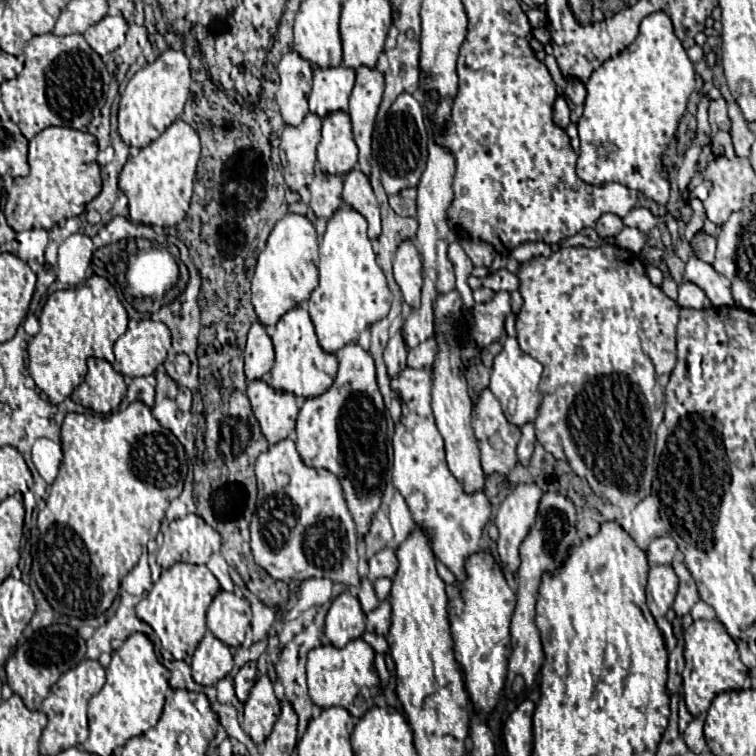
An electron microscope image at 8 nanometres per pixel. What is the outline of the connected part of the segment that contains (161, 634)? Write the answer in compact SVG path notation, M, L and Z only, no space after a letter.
M176 562L172 568L162 570L160 580L154 584L154 588L136 606L136 614L154 628L162 647L168 650L175 660L183 660L186 656L194 654L198 642L202 640L202 636L206 632L206 610L208 610L210 602L214 600L214 596L218 592L220 592L220 584L218 584L214 574L206 566L194 566L194 564L186 564L186 562Z

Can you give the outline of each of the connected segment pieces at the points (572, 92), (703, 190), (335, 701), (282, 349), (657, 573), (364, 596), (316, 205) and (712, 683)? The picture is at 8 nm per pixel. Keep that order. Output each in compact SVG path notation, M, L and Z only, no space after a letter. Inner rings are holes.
M570 78L568 80L568 84L566 84L566 90L564 90L564 94L572 100L572 104L574 106L582 106L584 104L584 96L586 96L586 88L584 88L584 84L580 82L580 80L576 80L576 78Z
M703 181L700 185L694 188L692 192L688 192L688 194L686 194L686 202L694 198L698 198L701 201L705 200L708 197L708 192L710 192L710 188L712 188L711 184L709 182Z
M352 640L344 648L334 648L332 644L322 644L307 655L308 694L312 702L320 708L342 706L354 718L360 718L374 706L374 698L380 692L380 678L374 666L374 650L362 640Z
M304 306L292 308L292 312L286 312L280 318L272 332L272 344L276 350L276 364L270 372L270 386L276 392L290 392L296 398L308 400L324 394L332 386L338 372L338 360L334 354L328 354L320 348L314 324Z
M666 564L666 566L650 566L648 572L648 588L646 588L646 604L652 612L654 618L666 616L666 612L670 610L674 598L678 592L678 578L674 574L674 570Z
M362 578L362 582L360 582L358 600L360 600L364 612L370 612L372 608L376 608L376 604L380 604L380 600L376 598L376 592L374 592L374 588L372 588L372 582L370 582L368 578Z
M314 176L310 184L310 208L318 218L332 218L342 206L342 178L340 176Z
M694 620L684 632L684 640L686 640L686 650L684 650L686 668L682 672L684 700L688 712L692 716L698 716L708 710L710 702L720 692L740 690L748 676L748 668L740 660L736 642L730 638L726 628L718 620Z

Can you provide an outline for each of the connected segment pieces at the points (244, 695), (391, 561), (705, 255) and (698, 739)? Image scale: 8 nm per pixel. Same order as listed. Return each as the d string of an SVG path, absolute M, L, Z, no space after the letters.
M256 661L246 663L234 678L235 694L239 701L245 702L248 698L250 689L256 680Z
M384 548L384 550L380 550L378 554L374 554L374 556L368 560L368 566L370 566L370 572L368 572L368 578L370 578L370 580L382 578L382 576L394 578L396 568L398 568L396 548Z
M702 232L702 234L698 234L698 236L694 238L692 248L694 248L694 252L696 252L698 258L706 260L708 264L712 264L714 252L716 252L716 238L712 238L712 236L708 236L708 234Z
M694 718L688 728L684 730L684 742L692 752L702 752L706 748L706 740L704 740L704 732L702 732L704 720L702 718Z

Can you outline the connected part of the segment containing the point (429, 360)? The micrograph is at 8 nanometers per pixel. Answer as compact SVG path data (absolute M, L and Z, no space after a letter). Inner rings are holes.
M428 338L416 348L408 350L408 366L410 368L432 368L436 358L436 340Z

